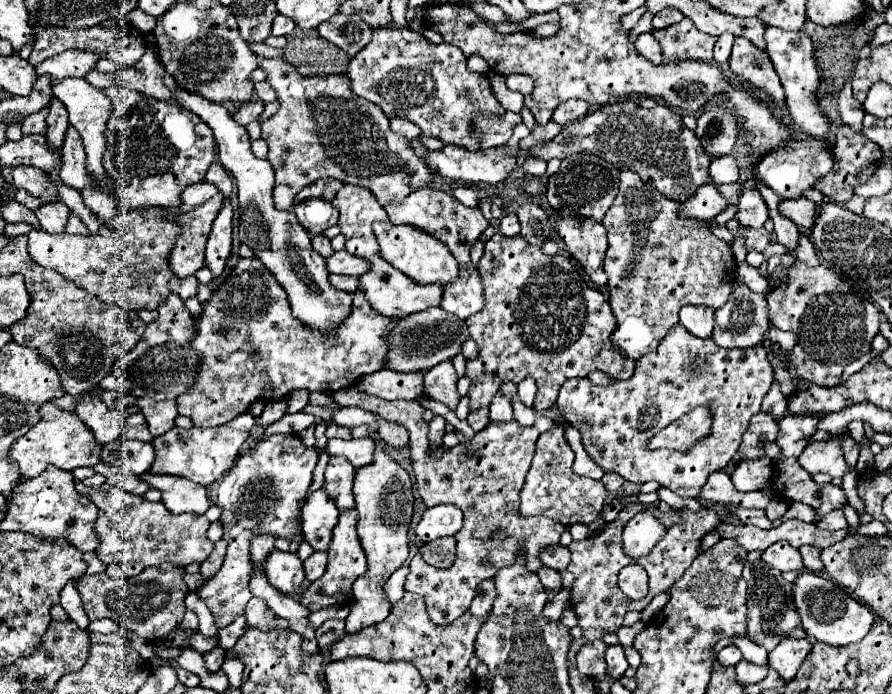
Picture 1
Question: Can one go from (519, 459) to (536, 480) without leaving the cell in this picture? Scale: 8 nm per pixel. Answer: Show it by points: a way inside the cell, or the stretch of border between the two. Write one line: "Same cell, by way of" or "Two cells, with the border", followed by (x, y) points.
Two cells, with the border (538, 439), (535, 445), (535, 454), (533, 459), (531, 459), (531, 466), (528, 470), (528, 475), (526, 476), (524, 487), (520, 492), (521, 503)

